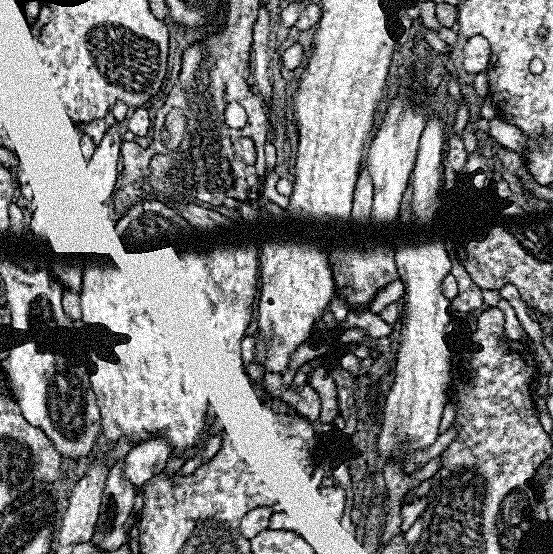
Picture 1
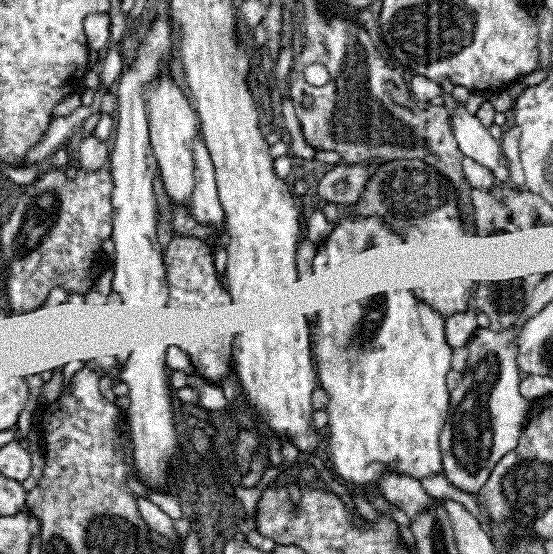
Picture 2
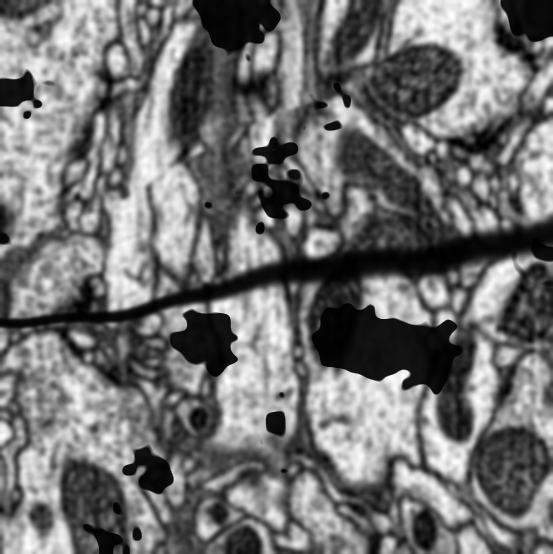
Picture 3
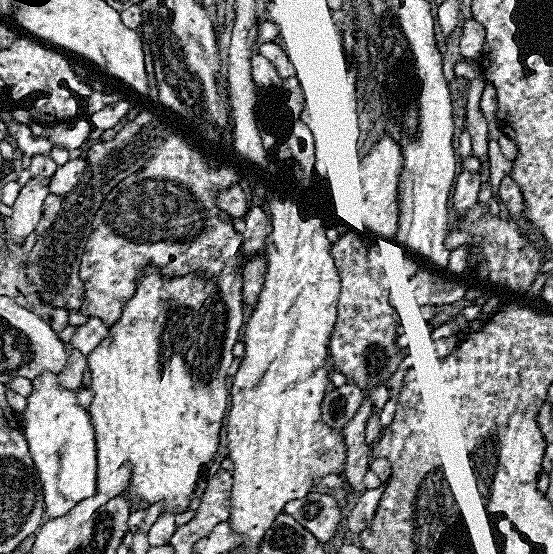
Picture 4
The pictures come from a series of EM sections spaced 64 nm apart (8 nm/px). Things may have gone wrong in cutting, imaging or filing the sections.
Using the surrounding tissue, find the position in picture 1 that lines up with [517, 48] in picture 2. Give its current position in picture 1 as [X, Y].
[56, 76]

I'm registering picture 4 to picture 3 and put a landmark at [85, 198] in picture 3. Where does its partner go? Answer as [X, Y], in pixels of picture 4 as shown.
[498, 175]

